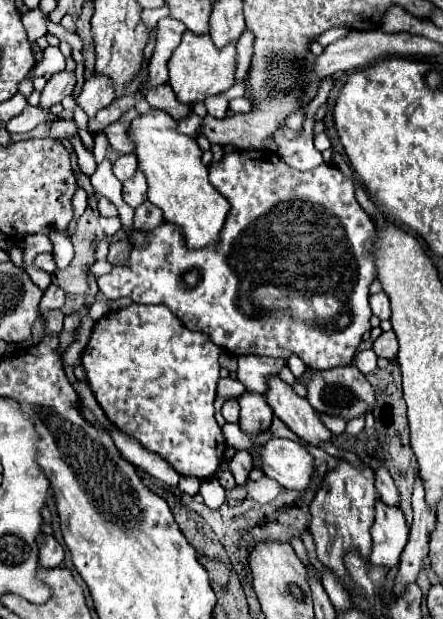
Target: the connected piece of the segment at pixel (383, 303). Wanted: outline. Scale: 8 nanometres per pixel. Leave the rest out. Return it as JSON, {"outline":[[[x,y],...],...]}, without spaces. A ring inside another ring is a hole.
{"outline":[[[386,293],[370,295],[370,305],[372,305],[372,313],[378,319],[390,319],[390,299]]]}

